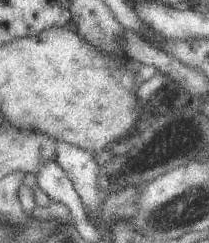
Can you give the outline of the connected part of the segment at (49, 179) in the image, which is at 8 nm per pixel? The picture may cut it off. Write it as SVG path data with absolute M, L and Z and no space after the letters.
M46 160L36 170L35 180L37 186L48 196L49 200L64 204L69 211L68 220L78 220L80 216L86 216L70 179L56 162Z

